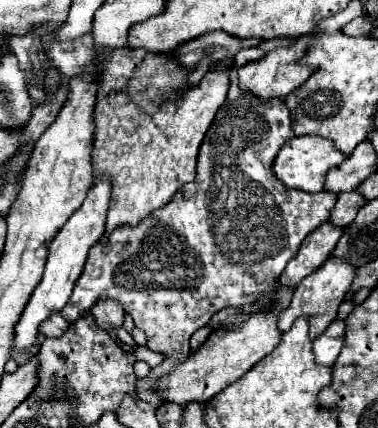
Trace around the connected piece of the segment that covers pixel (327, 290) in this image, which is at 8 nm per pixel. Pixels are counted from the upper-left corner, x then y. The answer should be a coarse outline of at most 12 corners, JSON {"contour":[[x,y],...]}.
{"contour":[[327,259],[297,285],[279,331],[297,317],[317,339],[335,321],[355,269]]}

